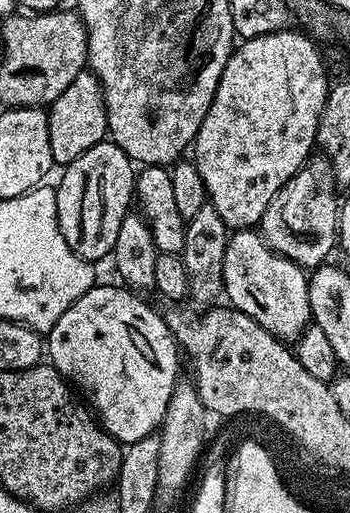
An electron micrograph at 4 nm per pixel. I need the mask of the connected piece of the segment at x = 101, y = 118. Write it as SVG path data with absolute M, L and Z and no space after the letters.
M84 68L77 80L73 80L73 84L69 84L69 88L65 88L65 92L61 92L61 96L51 103L47 110L47 123L51 160L59 168L67 167L70 162L77 160L77 156L85 156L89 148L104 141L108 137L107 108L103 88L96 74Z

